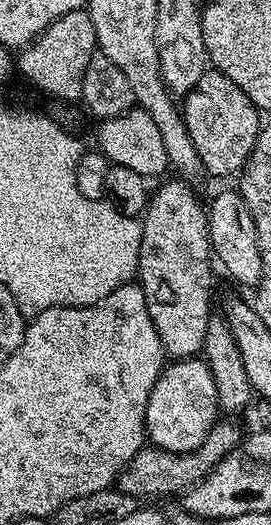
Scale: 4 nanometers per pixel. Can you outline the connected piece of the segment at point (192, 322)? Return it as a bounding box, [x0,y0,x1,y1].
[137,177,214,360]

